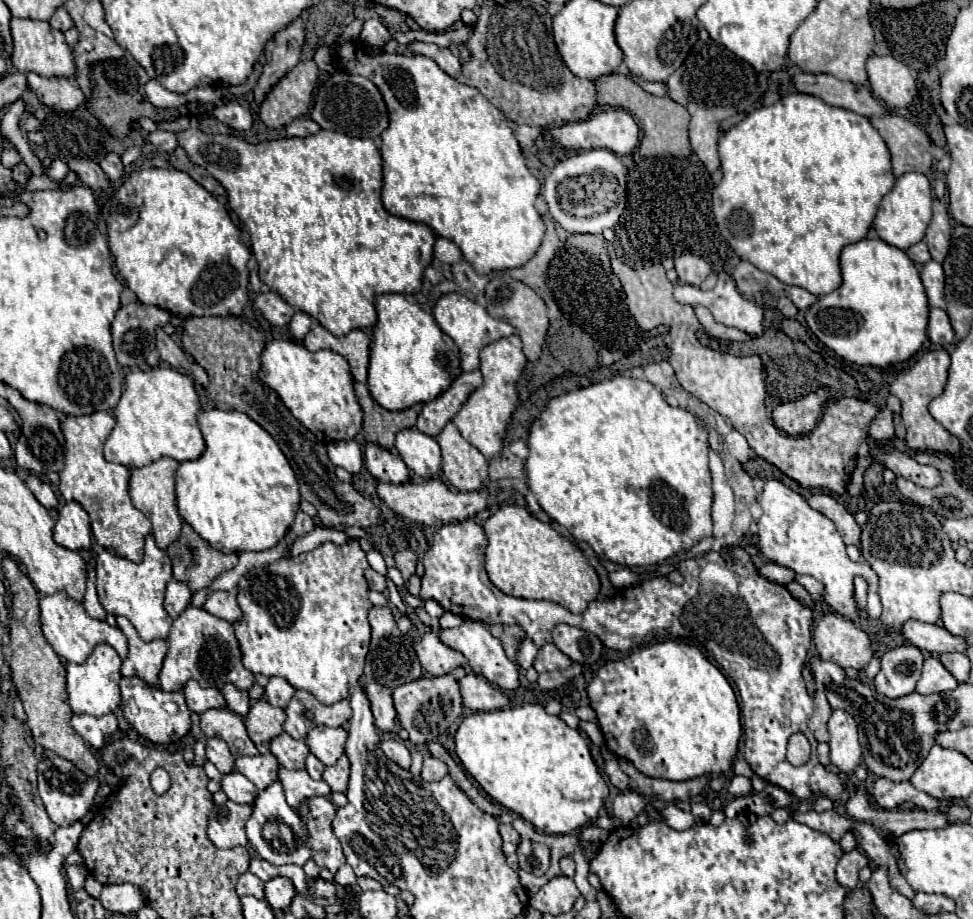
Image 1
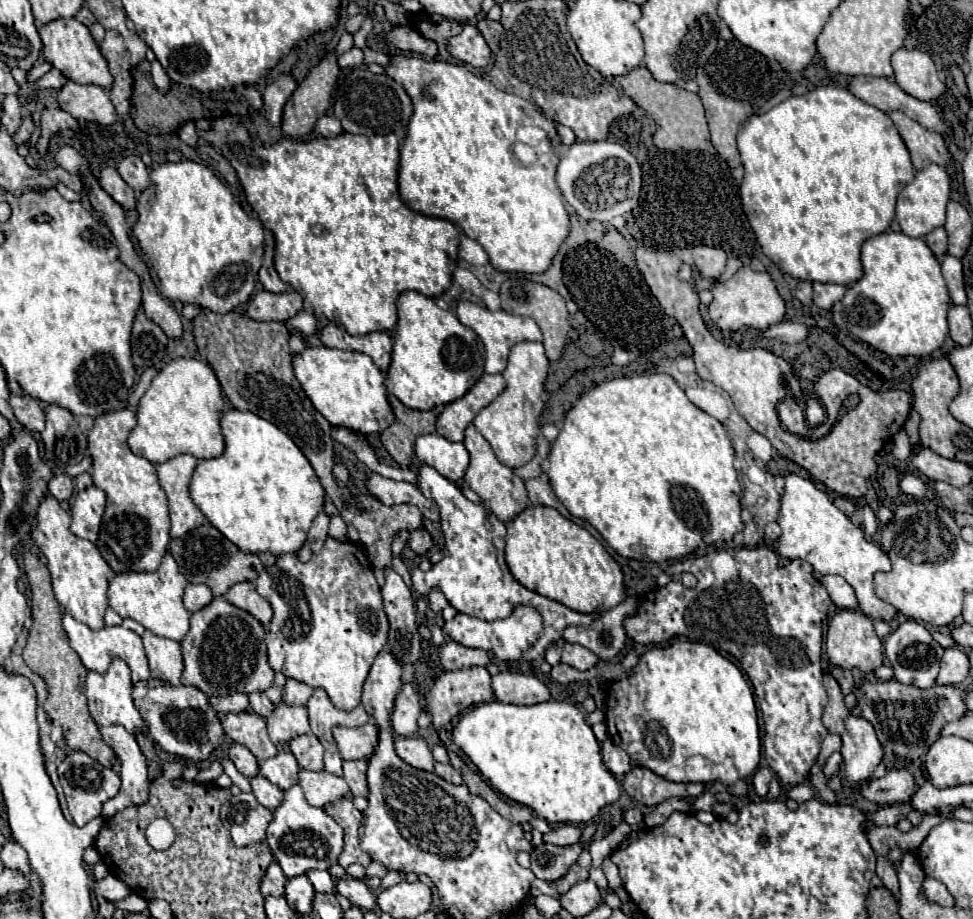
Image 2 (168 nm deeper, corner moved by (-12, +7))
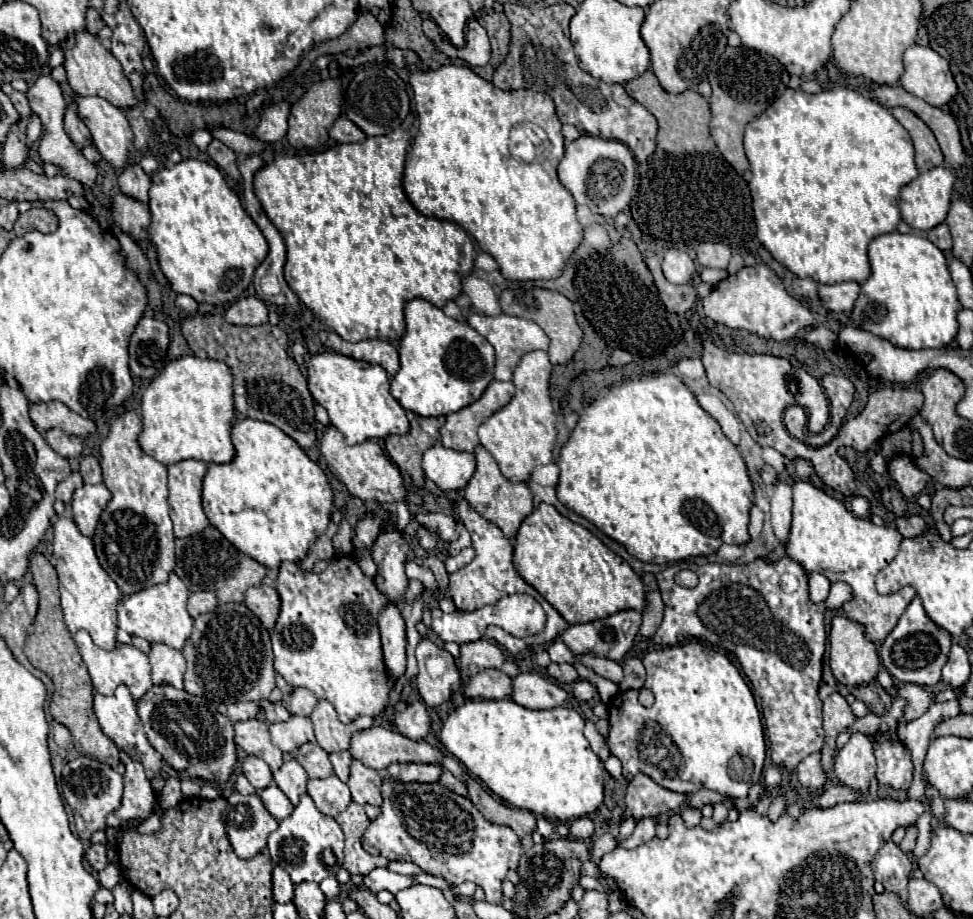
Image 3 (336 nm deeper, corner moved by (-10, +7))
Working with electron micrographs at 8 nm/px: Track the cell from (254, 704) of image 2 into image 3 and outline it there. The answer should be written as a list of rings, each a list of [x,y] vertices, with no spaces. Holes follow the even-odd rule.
[[[260,700],[258,706],[260,706],[260,710],[264,712],[264,718],[266,718],[268,722],[284,722],[284,720],[290,718],[290,712],[288,712],[286,706],[282,706],[282,704],[274,704],[274,702],[270,702],[270,700]]]

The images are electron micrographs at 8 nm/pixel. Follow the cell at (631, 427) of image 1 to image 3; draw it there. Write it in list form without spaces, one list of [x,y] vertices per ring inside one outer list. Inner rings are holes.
[[[666,372],[666,374],[658,374],[658,376],[646,376],[640,380],[632,380],[626,384],[618,384],[612,386],[604,396],[596,398],[578,418],[576,428],[572,430],[570,438],[566,440],[566,444],[560,450],[558,456],[558,468],[560,468],[560,480],[556,486],[556,494],[558,500],[574,510],[576,514],[584,516],[586,520],[590,520],[598,530],[602,530],[606,536],[610,536],[612,540],[620,542],[628,554],[632,554],[634,558],[642,560],[642,562],[652,562],[652,564],[668,564],[668,562],[676,562],[676,560],[686,560],[692,556],[706,556],[706,554],[714,554],[718,550],[720,544],[746,544],[750,540],[748,534],[748,512],[752,506],[752,482],[746,474],[746,464],[740,456],[740,452],[736,450],[736,446],[722,434],[718,422],[708,416],[700,404],[696,402],[694,394],[682,384],[680,378],[676,378],[674,374]]]

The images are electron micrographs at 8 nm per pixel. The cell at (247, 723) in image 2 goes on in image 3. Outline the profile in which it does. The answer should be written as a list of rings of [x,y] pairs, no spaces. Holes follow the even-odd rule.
[[[262,718],[236,722],[234,724],[234,732],[236,732],[236,736],[234,736],[236,746],[240,746],[246,754],[254,754],[254,756],[262,758],[272,770],[280,768],[280,764],[282,764],[282,750],[276,748],[270,742],[268,724]]]

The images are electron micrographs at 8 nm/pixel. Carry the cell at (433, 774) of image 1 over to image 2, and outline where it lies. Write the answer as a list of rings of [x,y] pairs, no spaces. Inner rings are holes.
[[[436,764],[436,770],[434,770],[440,778],[444,778],[446,782],[452,782],[452,784],[462,784],[462,776],[460,772],[456,772],[450,764]]]

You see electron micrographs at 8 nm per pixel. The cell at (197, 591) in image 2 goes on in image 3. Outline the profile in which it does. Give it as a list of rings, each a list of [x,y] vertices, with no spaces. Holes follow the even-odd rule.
[[[200,590],[200,592],[194,592],[194,594],[190,594],[190,598],[188,598],[188,614],[192,616],[192,618],[196,618],[196,616],[200,616],[200,614],[206,614],[206,612],[212,612],[214,608],[216,608],[216,596],[214,596],[214,592],[210,592],[210,590]]]

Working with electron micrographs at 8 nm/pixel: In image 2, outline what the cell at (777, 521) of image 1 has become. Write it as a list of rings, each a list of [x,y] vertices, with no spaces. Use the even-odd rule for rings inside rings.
[[[796,474],[786,476],[786,492],[782,496],[778,524],[782,528],[780,536],[780,554],[784,558],[802,558],[812,564],[820,574],[838,574],[842,576],[856,592],[860,600],[860,610],[874,620],[892,622],[898,616],[898,610],[888,602],[880,600],[874,592],[872,576],[878,570],[890,570],[890,558],[880,548],[880,544],[868,542],[864,532],[850,522],[850,518],[840,512],[826,492],[818,490],[812,480],[804,480]]]

